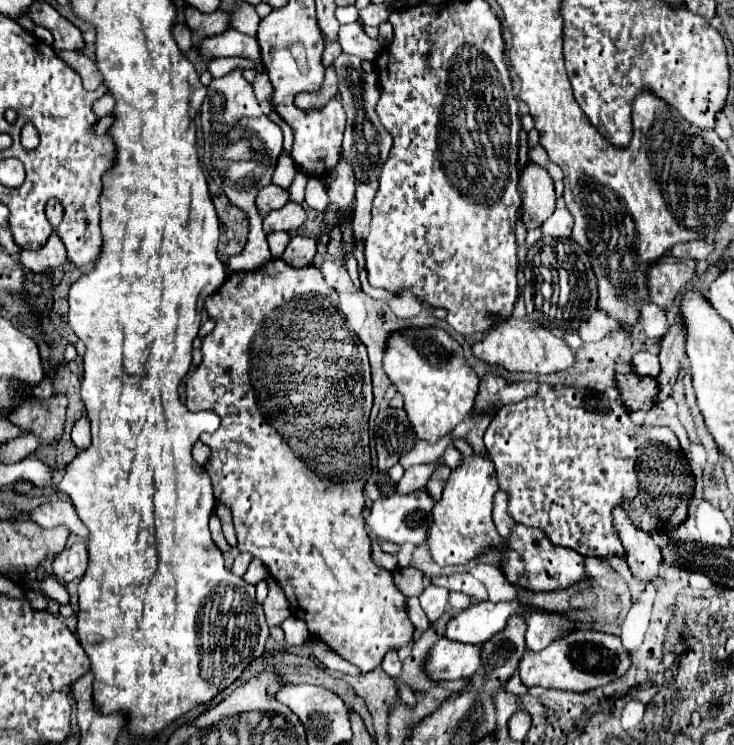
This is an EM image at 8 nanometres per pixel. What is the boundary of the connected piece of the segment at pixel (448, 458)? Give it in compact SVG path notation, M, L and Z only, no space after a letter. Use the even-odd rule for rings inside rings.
M448 447L446 453L442 455L442 459L444 459L444 463L446 463L450 469L456 469L456 467L462 465L462 453L460 453L456 447Z

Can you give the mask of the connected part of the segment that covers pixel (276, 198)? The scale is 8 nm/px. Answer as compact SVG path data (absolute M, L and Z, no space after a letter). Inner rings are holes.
M266 185L260 193L258 193L258 197L256 197L256 207L258 207L258 211L260 211L260 215L262 217L266 217L270 211L274 211L274 209L282 209L282 205L286 205L288 203L288 191L286 189L282 189L282 187L276 187L276 185Z

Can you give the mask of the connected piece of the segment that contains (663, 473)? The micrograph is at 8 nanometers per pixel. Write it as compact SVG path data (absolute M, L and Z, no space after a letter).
M540 383L536 395L526 397L526 401L504 405L496 413L486 429L484 443L496 465L498 485L508 493L508 513L514 521L542 529L552 545L574 549L584 557L624 557L624 545L618 539L612 517L618 505L630 515L644 505L658 521L656 529L670 529L672 515L680 511L680 505L688 509L694 497L694 473L674 431L670 427L636 425L626 405L612 403L606 395L592 389L558 389Z

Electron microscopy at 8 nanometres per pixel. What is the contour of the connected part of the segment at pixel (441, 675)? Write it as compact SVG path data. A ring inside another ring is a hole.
M440 639L428 655L426 673L436 681L454 681L454 679L470 679L482 661L482 651L478 645L466 645L450 639Z

